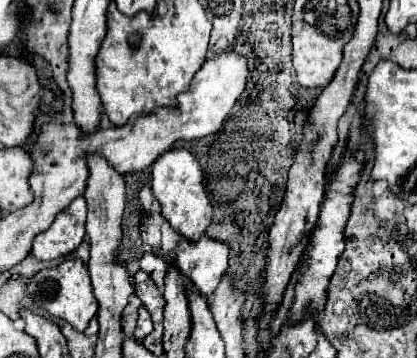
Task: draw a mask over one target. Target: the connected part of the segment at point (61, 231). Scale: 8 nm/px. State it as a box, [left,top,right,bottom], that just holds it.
[31,197,87,261]

